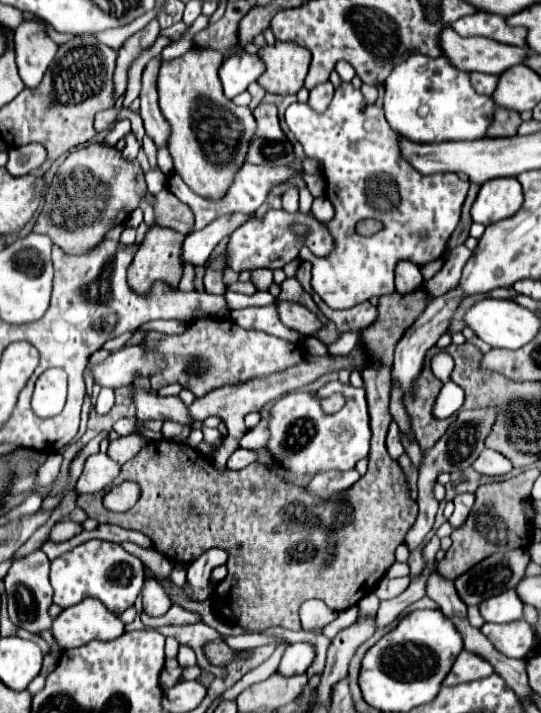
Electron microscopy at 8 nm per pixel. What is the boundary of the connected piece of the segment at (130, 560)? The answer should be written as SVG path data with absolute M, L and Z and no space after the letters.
M99 539L85 541L71 549L69 553L63 553L55 561L51 561L51 587L55 591L53 603L57 603L59 607L71 607L83 601L85 597L95 597L109 611L121 615L139 597L143 579L145 567L135 555L127 553L119 543Z

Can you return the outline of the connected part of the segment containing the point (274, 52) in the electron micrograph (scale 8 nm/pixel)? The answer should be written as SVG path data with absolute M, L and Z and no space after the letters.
M277 41L273 47L267 45L259 51L267 69L257 83L275 95L297 95L303 87L303 79L309 69L311 53L297 43Z

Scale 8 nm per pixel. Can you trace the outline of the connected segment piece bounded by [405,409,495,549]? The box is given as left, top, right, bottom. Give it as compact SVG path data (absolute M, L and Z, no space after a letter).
M495 409L459 411L457 419L447 429L447 433L431 449L423 451L423 459L421 459L421 465L419 465L419 497L417 497L419 517L417 517L415 525L411 527L411 531L407 533L407 539L405 539L407 545L409 545L409 549L415 549L425 539L425 535L431 531L431 527L433 527L437 505L439 505L439 501L433 497L433 485L435 485L437 477L441 473L453 473L453 471L467 469L477 459L477 455L485 449L483 441L491 433L493 421L495 421Z

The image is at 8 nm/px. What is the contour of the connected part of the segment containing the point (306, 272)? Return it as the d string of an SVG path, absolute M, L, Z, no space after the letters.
M301 261L295 279L303 285L303 289L305 289L307 293L313 295L313 287L311 287L311 263L309 263L309 261Z

